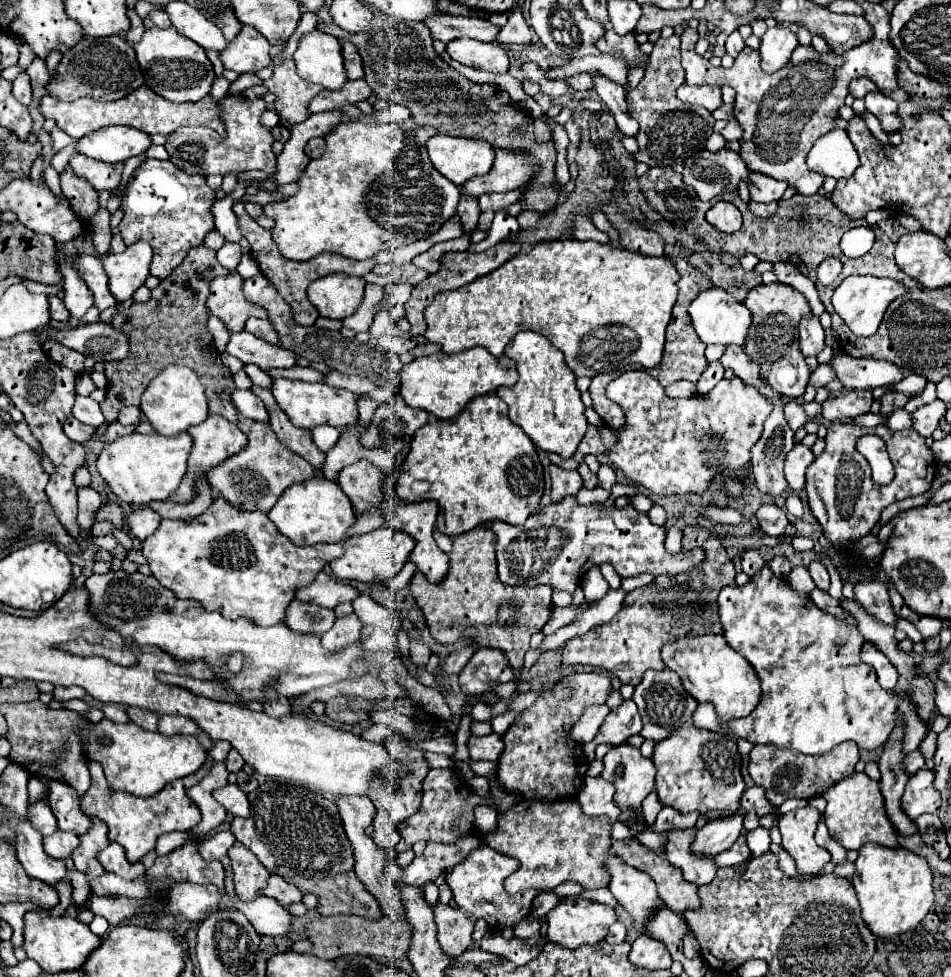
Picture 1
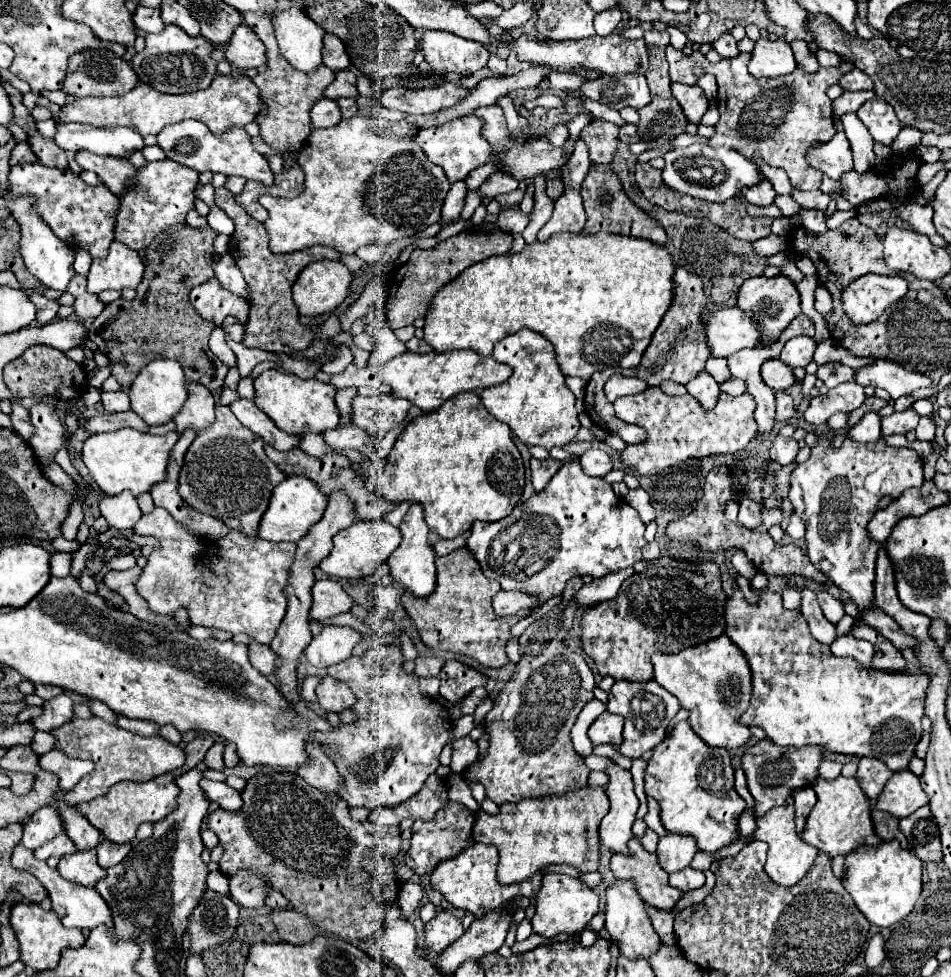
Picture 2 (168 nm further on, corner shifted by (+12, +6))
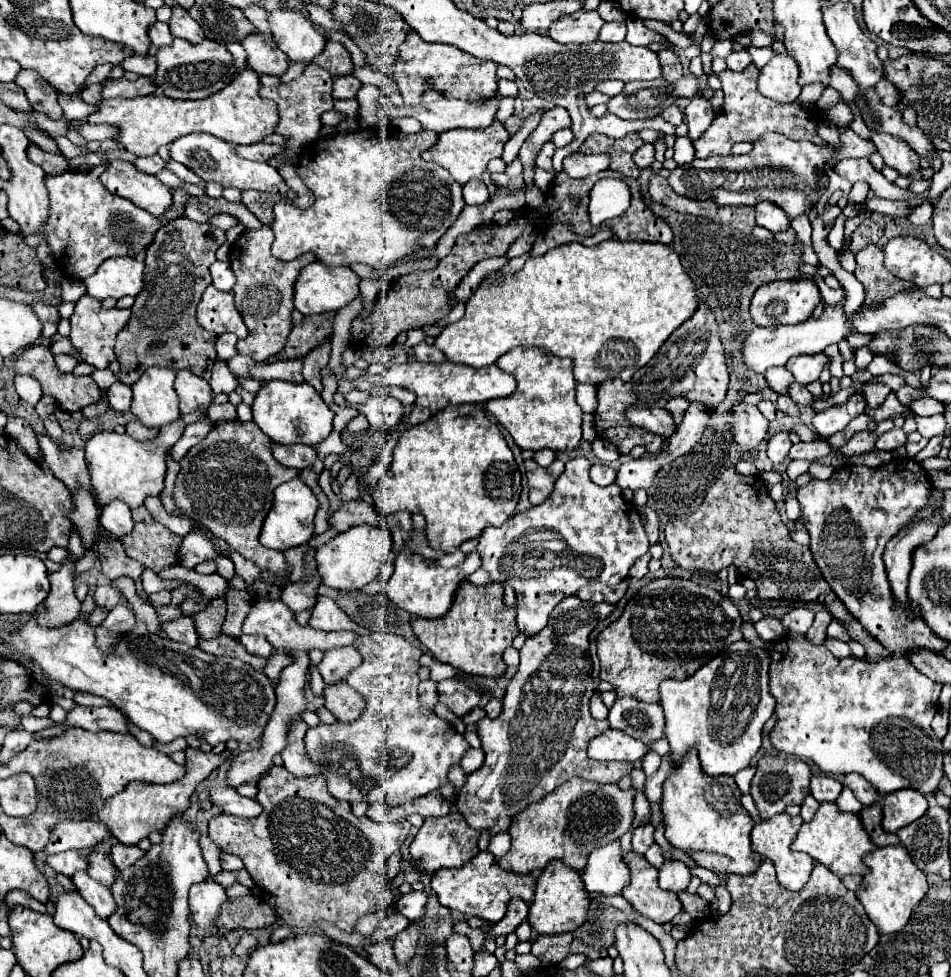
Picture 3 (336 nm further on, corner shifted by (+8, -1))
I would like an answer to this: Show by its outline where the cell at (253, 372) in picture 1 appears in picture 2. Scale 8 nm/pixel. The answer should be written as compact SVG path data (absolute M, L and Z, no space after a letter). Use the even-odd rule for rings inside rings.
M242 378L240 384L238 384L238 396L240 398L246 398L246 400L252 400L254 398L254 386L252 386L252 378Z

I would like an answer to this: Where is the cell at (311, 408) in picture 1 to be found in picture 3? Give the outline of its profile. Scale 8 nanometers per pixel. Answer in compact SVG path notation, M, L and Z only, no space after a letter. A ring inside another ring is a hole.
M272 381L264 383L262 389L256 393L256 399L252 403L254 421L266 433L274 443L292 445L292 443L304 443L304 445L318 445L324 441L332 431L334 411L324 403L322 395L308 383L288 383L288 381Z

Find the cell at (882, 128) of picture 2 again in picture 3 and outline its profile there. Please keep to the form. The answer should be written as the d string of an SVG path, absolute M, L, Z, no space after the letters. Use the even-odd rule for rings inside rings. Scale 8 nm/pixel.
M872 131L870 139L874 141L878 153L884 157L884 163L888 167L898 169L898 173L902 175L912 175L914 179L932 177L934 171L920 169L920 161L918 161L920 157L912 151L912 147L908 147L908 143L904 143L904 139L896 139L894 135L880 133L880 131Z

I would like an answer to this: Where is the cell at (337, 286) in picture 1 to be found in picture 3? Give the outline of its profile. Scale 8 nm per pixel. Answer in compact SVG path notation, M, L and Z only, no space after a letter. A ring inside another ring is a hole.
M314 261L314 263L306 265L298 275L298 281L294 285L294 291L296 291L294 307L302 315L338 311L338 309L346 307L352 299L358 297L358 283L360 283L360 277L350 267L328 267L328 265L322 265L320 261Z

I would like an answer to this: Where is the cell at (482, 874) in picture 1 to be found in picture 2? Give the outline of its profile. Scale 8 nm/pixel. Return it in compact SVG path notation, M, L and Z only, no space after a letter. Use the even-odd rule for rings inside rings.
M472 844L460 856L452 860L444 860L444 864L438 864L430 876L430 884L434 890L438 890L454 908L462 908L466 912L472 912L476 918L484 916L490 910L496 910L504 902L508 902L512 896L526 896L536 898L542 882L542 874L536 872L534 876L521 883L502 885L496 878L496 864L498 864L498 850L496 846L484 846L484 844Z

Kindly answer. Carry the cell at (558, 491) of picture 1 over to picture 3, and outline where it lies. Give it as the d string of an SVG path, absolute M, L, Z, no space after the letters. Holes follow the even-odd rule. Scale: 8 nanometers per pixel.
M530 459L524 465L526 465L526 475L528 475L528 485L530 485L530 501L532 505L540 505L552 493L554 481L564 471L564 463L556 459L552 465L540 467L536 461Z

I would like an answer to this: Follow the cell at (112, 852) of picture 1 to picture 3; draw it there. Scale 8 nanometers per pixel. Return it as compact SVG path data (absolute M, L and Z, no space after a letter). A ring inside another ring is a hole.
M114 843L112 845L112 853L110 853L110 859L114 863L114 867L118 871L130 867L136 859L140 859L144 855L144 851L140 851L136 845L122 845L122 843Z

